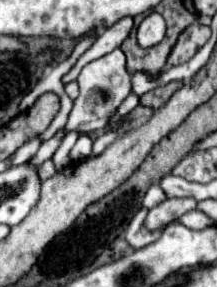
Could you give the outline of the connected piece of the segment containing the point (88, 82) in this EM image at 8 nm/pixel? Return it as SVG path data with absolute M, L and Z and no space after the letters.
M115 49L113 53L85 65L77 77L77 83L79 83L79 97L73 101L73 109L69 113L65 131L91 133L105 127L109 119L115 115L117 107L123 103L123 99L131 93L131 75L125 67L123 51Z

